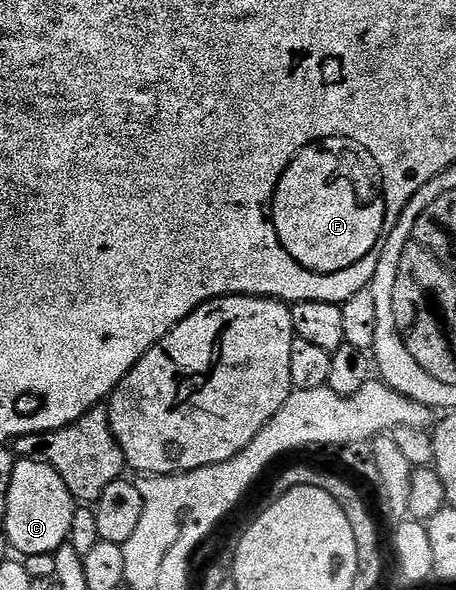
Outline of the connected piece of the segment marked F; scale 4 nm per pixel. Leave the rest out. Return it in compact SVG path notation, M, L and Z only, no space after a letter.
M318 144L308 146L290 161L276 184L270 214L274 217L276 236L280 236L280 244L286 246L289 254L295 255L306 270L331 274L352 268L352 264L371 257L379 249L386 230L386 207L381 201L365 206L358 199L353 180L342 171L341 160L332 151L322 148Z

